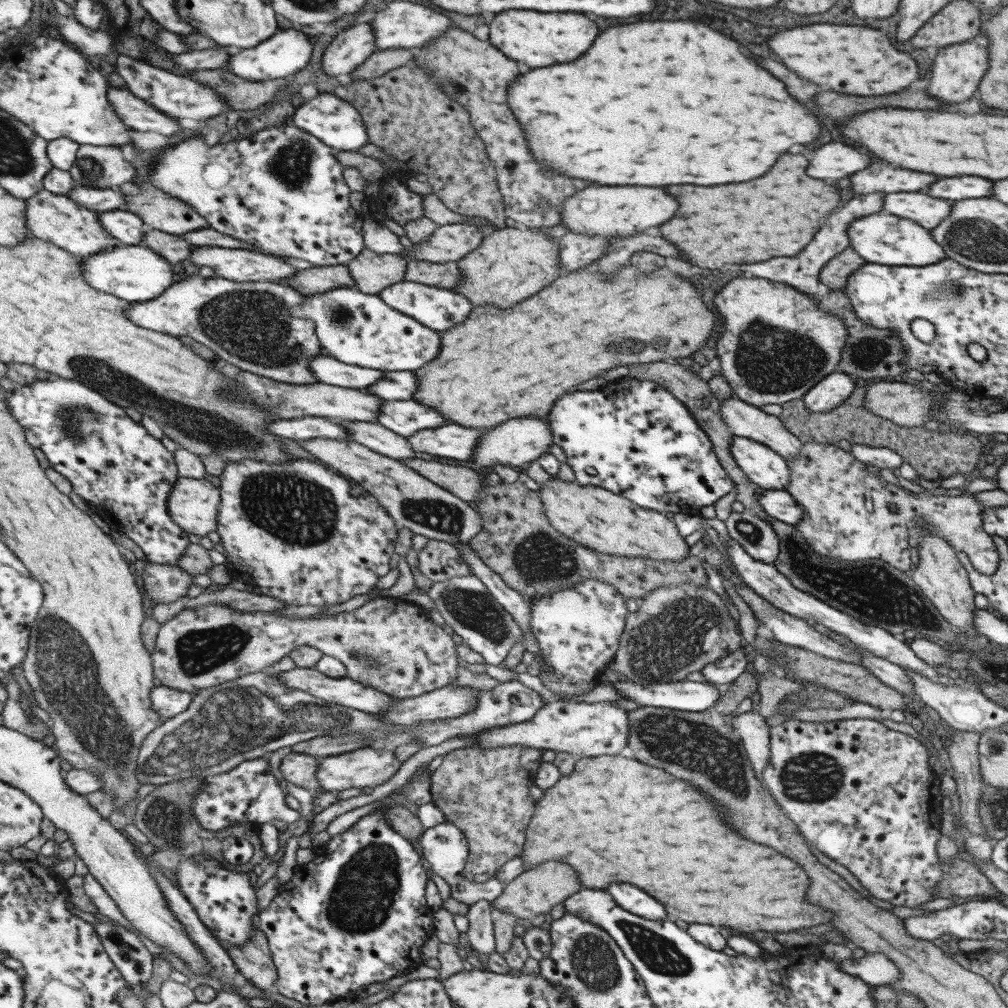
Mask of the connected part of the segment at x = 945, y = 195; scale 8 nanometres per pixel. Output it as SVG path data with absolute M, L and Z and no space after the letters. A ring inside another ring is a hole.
M956 176L956 178L940 178L930 184L924 194L942 198L942 200L966 200L966 198L984 198L990 196L992 180L984 180L978 176Z

